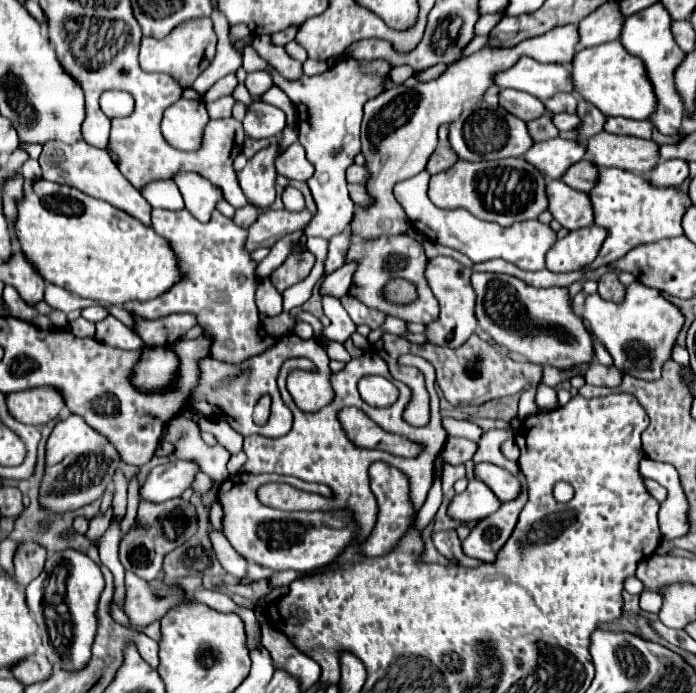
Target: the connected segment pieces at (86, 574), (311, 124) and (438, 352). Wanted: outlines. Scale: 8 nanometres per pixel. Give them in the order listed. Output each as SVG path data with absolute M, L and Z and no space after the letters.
M66 549L46 559L44 571L26 587L26 603L38 623L42 647L54 667L80 671L92 657L92 639L98 631L98 599L104 591L104 575L100 567L84 553Z
M244 47L240 51L244 53L242 67L248 73L268 71L274 85L280 87L298 109L298 141L306 149L306 159L314 165L314 175L306 183L318 207L312 223L304 229L304 237L330 239L338 235L352 223L354 217L354 203L350 201L346 189L346 169L360 153L360 123L364 117L362 107L368 99L384 91L384 83L390 79L392 65L384 59L360 61L346 57L320 75L302 75L300 79L290 81L282 77L270 63L266 63L252 47Z
M384 333L382 339L374 345L374 349L390 365L390 371L394 369L396 359L402 353L416 353L416 355L424 357L426 361L430 361L432 367L436 369L436 383L440 385L444 397L452 405L482 405L490 399L516 395L520 391L524 391L526 387L536 387L542 381L542 369L544 369L542 365L536 365L536 363L528 363L528 361L520 363L520 361L512 361L506 355L500 355L494 349L494 345L480 339L476 333L458 349L432 347L432 343L416 345L416 343L408 343L406 339L398 337L398 335Z

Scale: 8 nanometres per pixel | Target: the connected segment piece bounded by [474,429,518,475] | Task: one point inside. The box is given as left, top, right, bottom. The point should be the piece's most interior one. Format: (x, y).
(489, 446)

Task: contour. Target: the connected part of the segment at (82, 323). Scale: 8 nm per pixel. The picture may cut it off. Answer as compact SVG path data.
M78 317L70 323L70 331L76 335L76 337L94 337L96 329L94 329L94 323L92 321L86 321L84 317Z

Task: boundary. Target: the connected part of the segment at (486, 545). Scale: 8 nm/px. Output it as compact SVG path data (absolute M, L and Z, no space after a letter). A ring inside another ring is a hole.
M522 481L522 491L516 499L504 503L494 515L490 515L488 519L478 521L468 539L462 543L464 553L470 557L476 557L484 563L494 563L498 551L504 547L504 543L508 541L508 537L512 535L518 515L526 503L528 495L526 495L526 483Z

